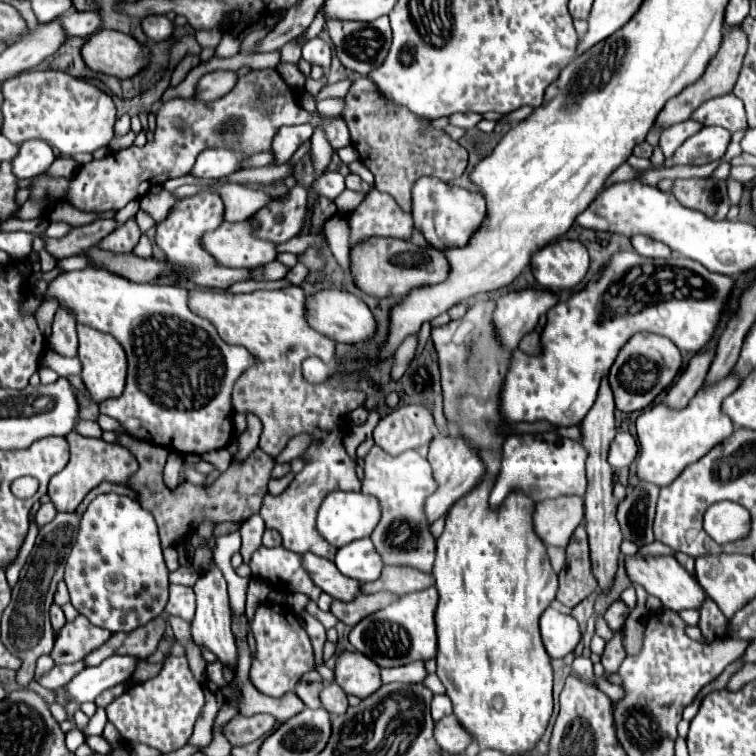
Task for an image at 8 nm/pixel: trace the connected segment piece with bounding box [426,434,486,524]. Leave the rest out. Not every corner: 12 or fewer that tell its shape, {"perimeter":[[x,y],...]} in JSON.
{"perimeter":[[436,436],[428,462],[438,482],[426,500],[436,522],[486,468],[462,440]]}

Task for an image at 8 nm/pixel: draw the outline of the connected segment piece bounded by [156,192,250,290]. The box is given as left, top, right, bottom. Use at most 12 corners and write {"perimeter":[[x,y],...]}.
{"perimeter":[[202,192],[176,204],[156,226],[164,256],[202,288],[250,280],[248,268],[222,268],[202,250],[220,226],[222,198]]}

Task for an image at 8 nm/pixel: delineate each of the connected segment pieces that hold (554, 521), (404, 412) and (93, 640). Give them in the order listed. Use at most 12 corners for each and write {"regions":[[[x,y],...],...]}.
{"regions":[[[580,496],[536,504],[534,528],[564,548],[582,518]],[[398,406],[374,428],[392,456],[430,444],[434,418]],[[86,616],[54,632],[50,658],[56,664],[84,660],[100,648],[110,630]]]}

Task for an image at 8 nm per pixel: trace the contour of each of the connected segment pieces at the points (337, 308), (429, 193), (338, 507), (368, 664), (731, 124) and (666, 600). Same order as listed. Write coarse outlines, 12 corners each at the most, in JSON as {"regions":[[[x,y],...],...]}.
{"regions":[[[344,290],[306,298],[316,332],[346,344],[368,340],[376,320]],[[422,176],[414,226],[434,248],[458,248],[486,214],[478,192]],[[332,492],[318,532],[336,548],[370,536],[380,516],[374,496]],[[360,652],[336,662],[346,694],[366,698],[380,686],[380,668]],[[732,92],[700,104],[692,120],[738,132],[748,126]],[[626,556],[632,584],[664,608],[698,610],[702,586],[674,556]]]}

